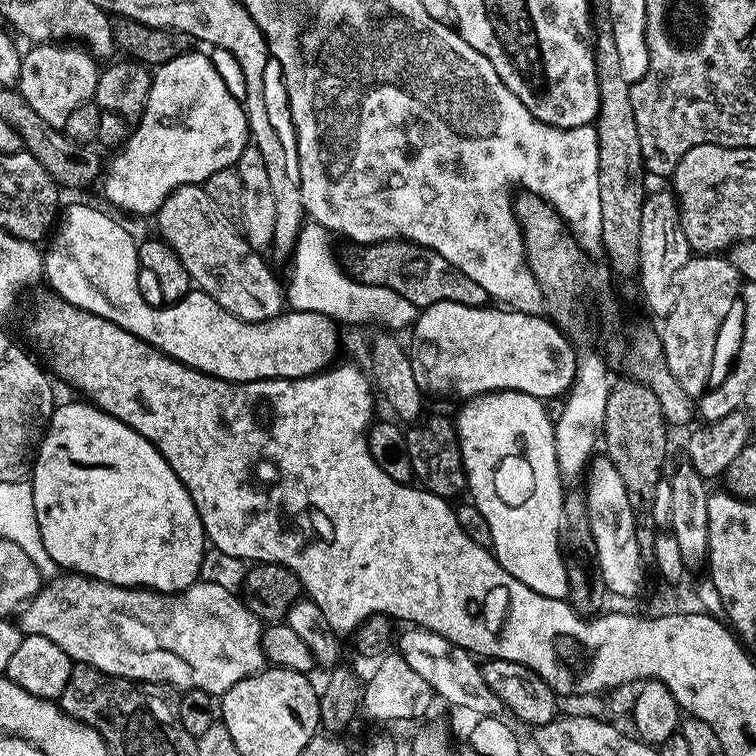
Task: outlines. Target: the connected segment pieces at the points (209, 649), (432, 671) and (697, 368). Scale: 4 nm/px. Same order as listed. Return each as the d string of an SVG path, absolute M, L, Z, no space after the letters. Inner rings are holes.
M60 574L41 587L40 593L32 599L23 609L22 619L23 627L29 636L45 636L54 641L62 650L66 650L73 661L81 664L91 664L105 676L119 678L121 680L134 680L137 682L147 682L149 684L163 684L171 686L177 690L187 690L190 688L201 688L213 694L223 694L242 682L248 676L255 676L257 672L264 671L266 667L266 657L264 647L262 646L262 621L248 609L247 603L239 595L236 596L228 588L223 588L220 584L203 584L197 582L184 589L183 592L154 592L143 586L139 588L123 588L117 584L107 584L101 580L93 580L90 576L81 576L79 574Z
M408 626L404 633L399 633L400 647L398 653L407 666L423 681L428 682L433 693L440 696L448 704L456 708L465 708L468 712L476 712L477 717L500 716L505 711L503 702L486 686L486 678L482 678L477 657L468 649L450 642L442 632L431 632L428 628Z
M720 254L693 255L676 275L678 302L674 310L663 317L660 342L664 346L664 361L668 363L670 374L678 378L678 386L686 394L699 398L713 387L714 375L718 370L718 358L724 338L723 332L733 314L740 305L742 277L740 271L732 265L731 259Z

